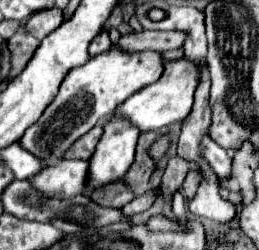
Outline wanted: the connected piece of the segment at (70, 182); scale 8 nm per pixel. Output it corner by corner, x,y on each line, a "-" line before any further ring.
60,160
58,164
44,168
40,176
34,176
28,182
46,198
74,198
76,194
82,194
82,184
86,182
86,164
88,162
84,160

